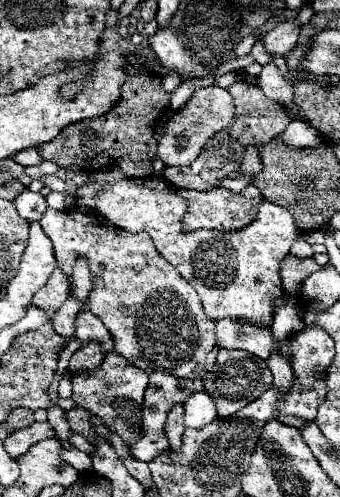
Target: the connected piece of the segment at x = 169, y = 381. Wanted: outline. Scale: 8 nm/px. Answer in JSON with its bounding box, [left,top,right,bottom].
[39,207,219,461]

